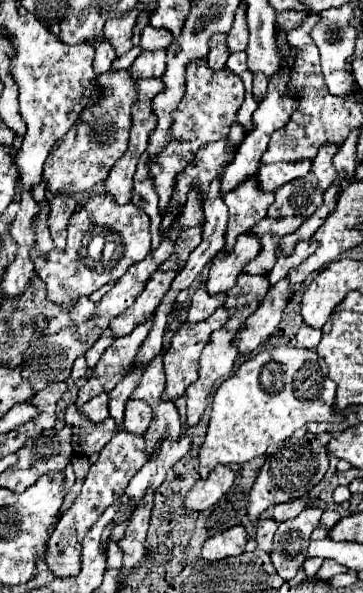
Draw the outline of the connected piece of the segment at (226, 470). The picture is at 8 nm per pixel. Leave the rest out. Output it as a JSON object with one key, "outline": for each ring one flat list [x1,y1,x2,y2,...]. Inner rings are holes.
{"outline":[[216,467,208,479,198,479,196,485,190,489,190,493,184,499,184,507,192,511,206,511,212,507,232,485,234,473,230,467]]}

